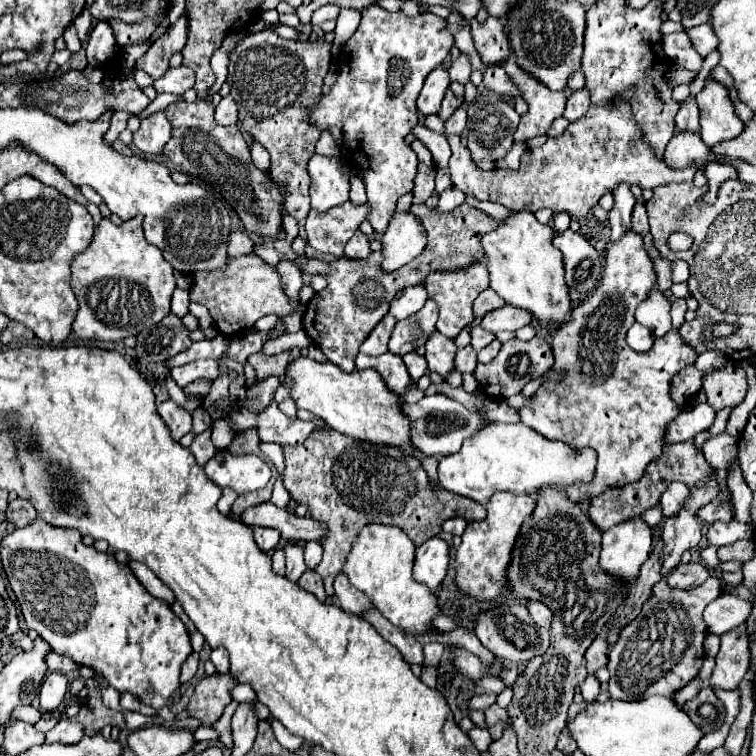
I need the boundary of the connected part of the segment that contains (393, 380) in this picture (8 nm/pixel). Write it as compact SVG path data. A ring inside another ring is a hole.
M358 353L356 369L364 369L364 367L374 367L382 375L386 387L396 395L404 393L406 385L410 383L410 375L402 363L402 357L398 357L394 353L384 353L380 357L370 357L370 355Z

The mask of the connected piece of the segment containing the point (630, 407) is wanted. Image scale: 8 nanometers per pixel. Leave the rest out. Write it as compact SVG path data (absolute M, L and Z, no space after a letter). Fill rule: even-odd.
M630 229L620 241L608 241L600 285L572 309L570 321L562 323L552 337L556 359L552 369L564 373L564 379L544 381L518 411L520 421L542 437L564 441L576 451L592 447L598 453L592 483L566 487L566 495L574 503L580 503L586 495L600 495L608 487L638 481L646 465L660 457L666 427L680 413L670 397L670 383L682 367L696 361L694 349L684 345L678 329L655 339L648 353L632 351L624 339L628 327L632 327L636 303L654 285L654 265L636 231Z

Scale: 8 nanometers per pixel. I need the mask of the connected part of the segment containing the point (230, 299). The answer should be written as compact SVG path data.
M256 255L228 257L224 269L194 271L192 287L190 287L190 301L206 305L212 321L224 335L234 335L242 329L250 329L264 315L276 313L278 317L284 317L290 311L300 307L298 301L290 301L284 295L278 271L274 267L268 267L266 263L260 263Z

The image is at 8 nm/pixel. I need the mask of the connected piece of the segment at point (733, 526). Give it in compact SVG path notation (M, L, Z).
M732 519L728 523L712 523L712 527L708 529L708 543L714 547L724 547L738 539L752 539L752 535L752 525Z

